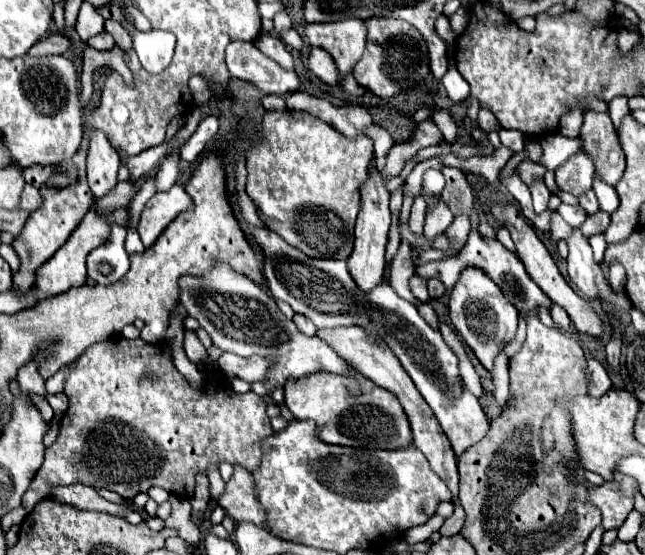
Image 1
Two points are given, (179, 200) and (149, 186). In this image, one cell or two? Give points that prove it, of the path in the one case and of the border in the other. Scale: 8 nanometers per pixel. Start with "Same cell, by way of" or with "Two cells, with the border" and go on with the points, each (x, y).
Two cells, with the border (137, 229), (138, 220), (140, 220), (144, 206), (147, 205), (148, 200), (158, 191)

